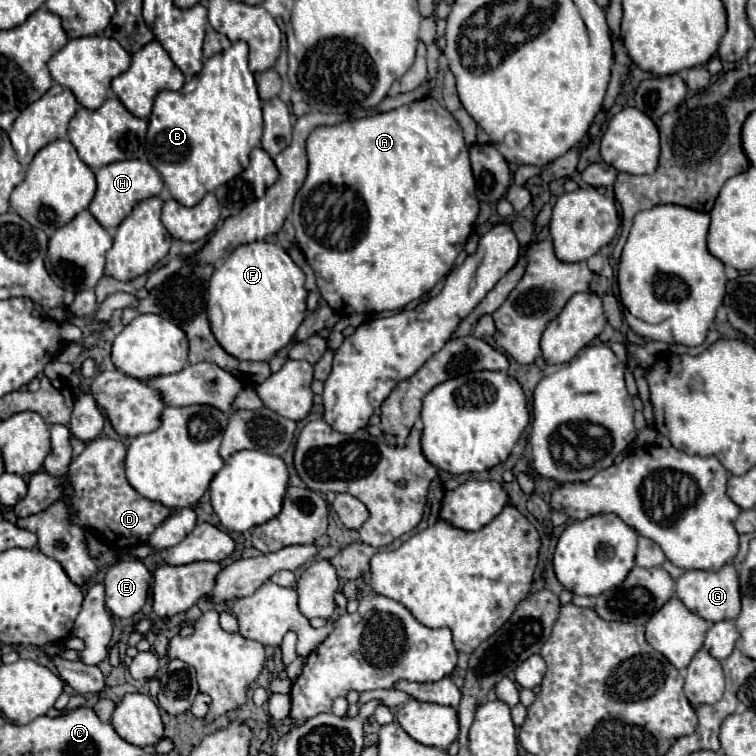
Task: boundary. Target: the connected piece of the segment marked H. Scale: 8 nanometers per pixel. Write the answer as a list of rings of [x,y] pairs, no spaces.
[[[140,159],[120,160],[100,168],[96,172],[96,182],[98,188],[88,210],[104,228],[116,228],[132,212],[134,202],[158,196],[164,186],[162,176],[156,172],[156,168],[152,168],[148,162],[142,162]]]

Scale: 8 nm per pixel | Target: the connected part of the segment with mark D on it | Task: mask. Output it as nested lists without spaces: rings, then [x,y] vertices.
[[[96,438],[86,444],[84,452],[72,460],[68,480],[74,486],[74,500],[66,502],[70,520],[88,526],[104,544],[114,548],[132,548],[144,544],[152,530],[170,516],[170,508],[140,496],[124,476],[126,446],[120,440]]]

